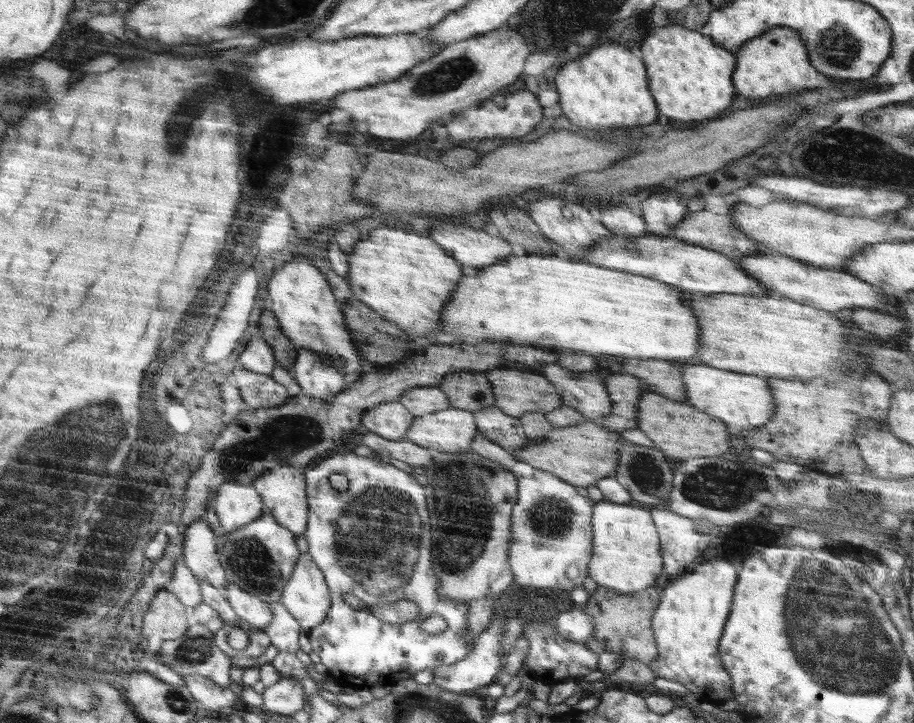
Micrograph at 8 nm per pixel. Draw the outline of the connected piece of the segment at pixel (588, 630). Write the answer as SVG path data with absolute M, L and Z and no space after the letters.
M578 606L568 607L566 612L556 612L556 629L564 639L576 643L584 642L594 634L594 621L590 615L584 613L584 609Z

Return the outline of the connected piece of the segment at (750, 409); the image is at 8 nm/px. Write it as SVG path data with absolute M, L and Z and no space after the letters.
M700 363L691 364L694 366L681 368L688 395L687 402L698 410L708 412L710 416L725 422L734 434L744 437L758 426L766 424L774 416L776 403L766 377L730 372Z

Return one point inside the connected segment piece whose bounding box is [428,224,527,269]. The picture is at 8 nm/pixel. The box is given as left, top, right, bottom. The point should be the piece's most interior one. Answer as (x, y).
(472, 249)

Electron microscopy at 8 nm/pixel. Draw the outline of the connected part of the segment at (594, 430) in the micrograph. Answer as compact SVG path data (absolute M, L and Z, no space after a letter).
M585 420L576 426L566 428L552 428L544 436L542 442L534 444L529 442L522 450L510 450L510 454L530 464L535 469L554 473L564 482L581 487L595 485L598 480L611 476L618 468L618 450L626 441L620 437L619 431L613 431L602 427L595 420Z

